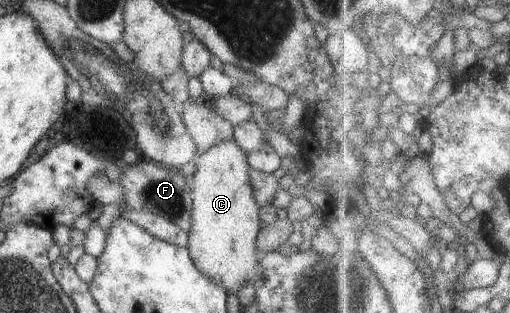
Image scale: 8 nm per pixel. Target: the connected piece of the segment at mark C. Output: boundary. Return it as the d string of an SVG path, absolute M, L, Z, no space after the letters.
M236 139L220 141L196 159L196 171L190 184L193 199L192 229L187 246L196 269L226 289L226 294L237 293L240 287L260 279L256 251L260 229L260 207L252 193L248 152Z

